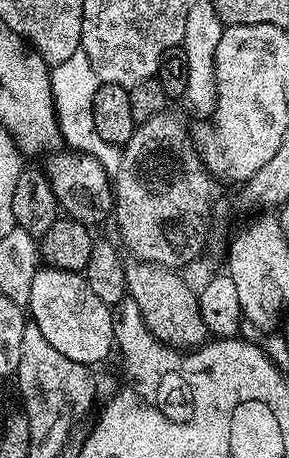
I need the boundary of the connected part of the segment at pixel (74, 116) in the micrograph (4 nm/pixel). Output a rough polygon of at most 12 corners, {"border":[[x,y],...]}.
{"border":[[82,47],[51,69],[62,140],[119,170],[120,146],[93,127],[100,83]]}

